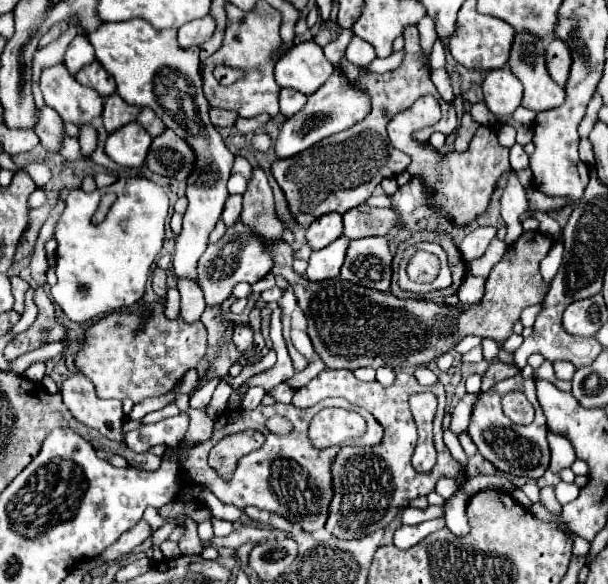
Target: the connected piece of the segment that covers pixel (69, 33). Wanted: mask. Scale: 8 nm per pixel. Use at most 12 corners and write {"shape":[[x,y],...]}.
{"shape":[[76,24],[34,54],[32,92],[38,108],[44,106],[40,72],[60,64],[64,50],[80,30]]}

